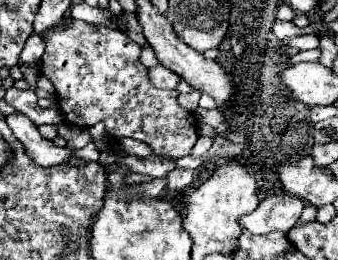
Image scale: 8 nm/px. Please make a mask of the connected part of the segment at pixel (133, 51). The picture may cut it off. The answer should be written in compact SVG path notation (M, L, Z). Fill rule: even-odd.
M72 19L68 25L54 25L42 33L46 51L40 59L40 75L48 77L58 95L58 107L64 113L66 123L76 127L92 127L98 121L106 123L106 131L112 137L134 137L146 141L156 155L184 157L190 153L198 139L198 131L192 125L192 115L178 105L178 91L156 89L148 79L148 69L140 63L142 47L134 43L122 29L108 29Z

